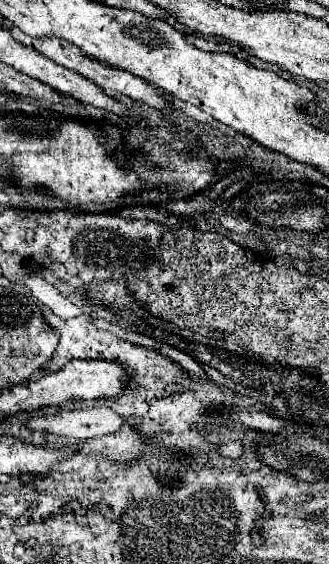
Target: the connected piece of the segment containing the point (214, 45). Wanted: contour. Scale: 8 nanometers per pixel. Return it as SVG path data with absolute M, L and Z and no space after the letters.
M196 36L194 38L194 44L200 48L200 50L224 50L228 52L230 46L226 42L218 42L214 38L204 38L204 36Z

